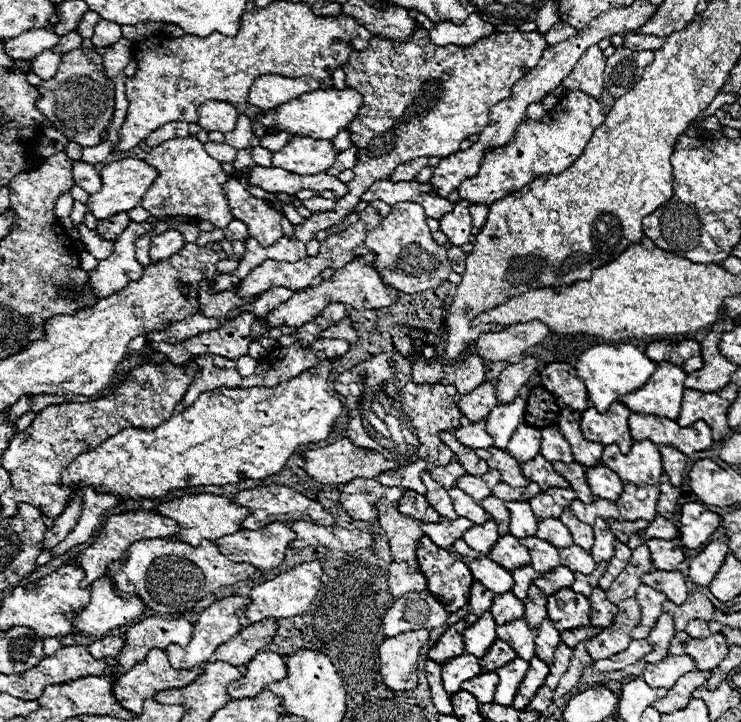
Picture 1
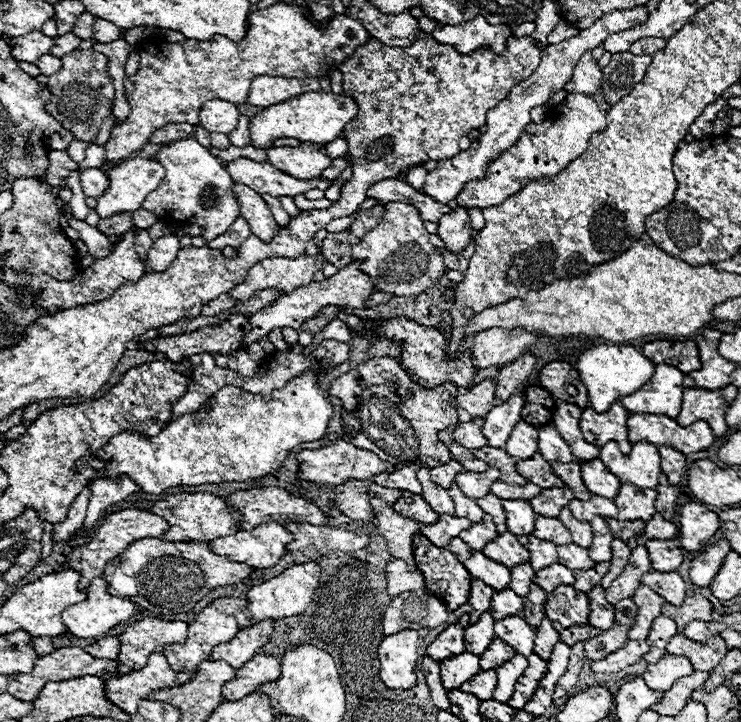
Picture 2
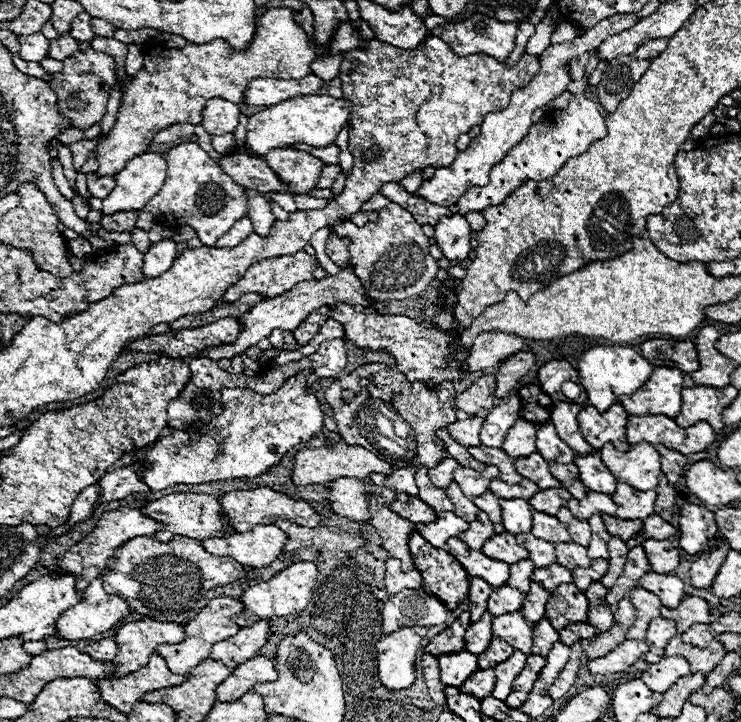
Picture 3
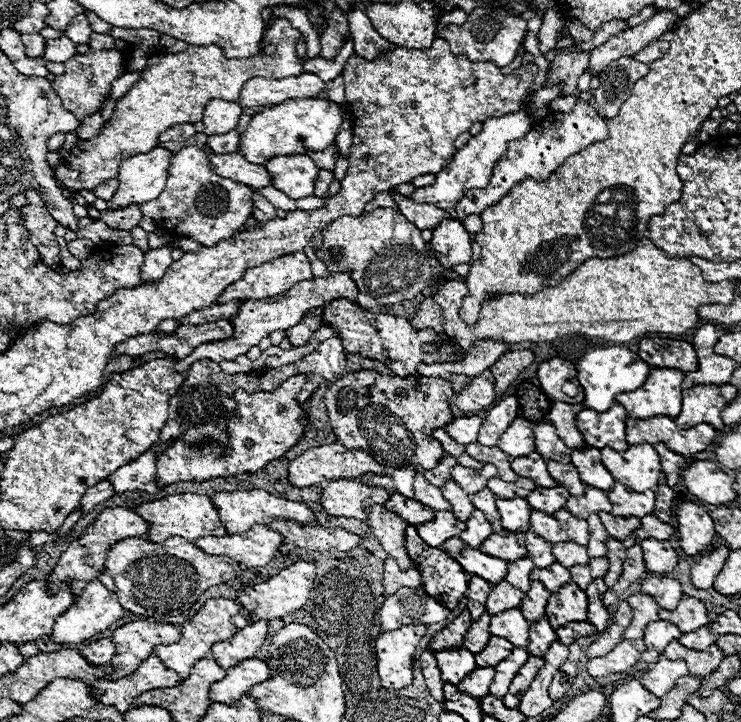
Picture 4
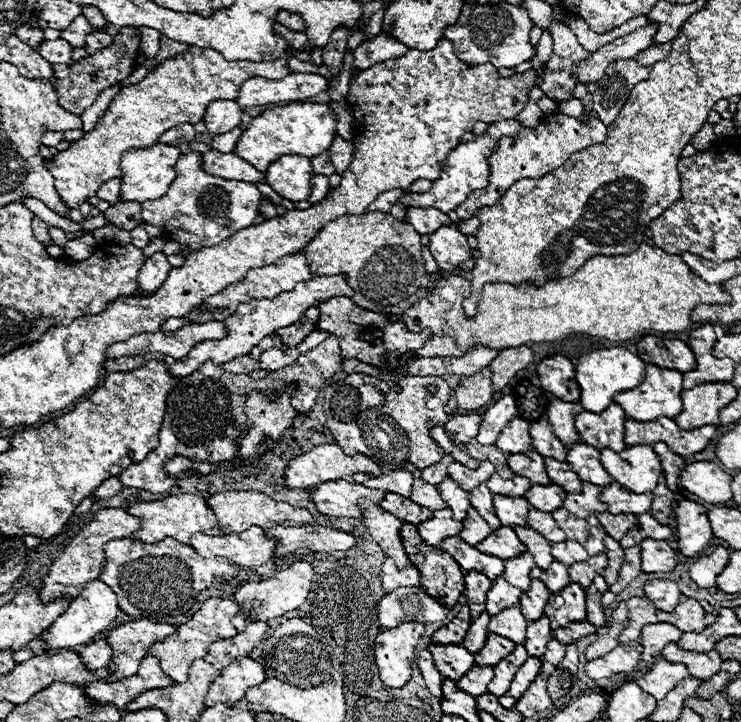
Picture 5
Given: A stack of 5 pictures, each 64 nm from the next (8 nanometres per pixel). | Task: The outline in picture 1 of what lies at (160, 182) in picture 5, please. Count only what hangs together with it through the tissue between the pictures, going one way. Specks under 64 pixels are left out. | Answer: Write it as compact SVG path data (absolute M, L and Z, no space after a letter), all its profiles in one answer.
M124 158L112 164L106 164L100 168L100 176L102 176L102 192L96 192L94 196L90 196L88 212L92 212L98 220L104 220L108 216L120 214L120 212L128 212L136 206L140 206L142 196L148 192L148 188L158 180L160 172L146 164L144 160L136 160L136 158Z

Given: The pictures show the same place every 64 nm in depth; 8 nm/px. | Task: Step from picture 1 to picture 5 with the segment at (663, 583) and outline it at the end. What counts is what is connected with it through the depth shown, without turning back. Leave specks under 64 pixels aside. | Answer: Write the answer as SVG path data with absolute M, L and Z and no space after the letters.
M650 580L644 584L644 596L648 600L654 602L654 606L662 612L672 612L682 594L678 590L678 584L674 584L672 580Z

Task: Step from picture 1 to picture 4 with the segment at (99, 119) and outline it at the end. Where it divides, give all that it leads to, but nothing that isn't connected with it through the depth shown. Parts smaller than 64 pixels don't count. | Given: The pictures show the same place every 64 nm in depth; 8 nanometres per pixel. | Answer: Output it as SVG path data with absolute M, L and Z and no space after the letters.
M116 40L116 48L114 50L96 50L90 54L76 54L74 60L66 62L66 74L56 76L52 80L52 88L56 90L56 94L62 100L62 106L72 112L74 116L78 116L78 120L82 122L86 114L96 112L102 106L102 98L110 92L110 86L116 78L120 78L122 74L126 74L128 68L128 56L130 56L130 46L124 40Z

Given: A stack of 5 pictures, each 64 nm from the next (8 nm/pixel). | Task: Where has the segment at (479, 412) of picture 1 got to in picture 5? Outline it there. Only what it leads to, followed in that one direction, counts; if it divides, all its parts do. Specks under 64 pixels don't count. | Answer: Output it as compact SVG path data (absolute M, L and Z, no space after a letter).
M482 368L482 372L476 372L474 376L462 376L454 390L456 400L464 410L486 406L492 400L492 394L492 372L488 368Z

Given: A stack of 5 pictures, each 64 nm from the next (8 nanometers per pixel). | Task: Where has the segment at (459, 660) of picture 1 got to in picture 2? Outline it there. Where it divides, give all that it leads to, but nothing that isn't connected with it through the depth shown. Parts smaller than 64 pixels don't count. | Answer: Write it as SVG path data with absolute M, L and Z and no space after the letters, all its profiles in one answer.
M462 652L462 654L440 660L440 678L446 690L462 686L466 680L470 680L470 676L478 672L480 672L478 656L470 652Z

